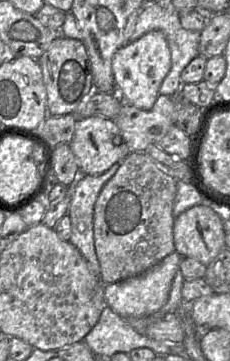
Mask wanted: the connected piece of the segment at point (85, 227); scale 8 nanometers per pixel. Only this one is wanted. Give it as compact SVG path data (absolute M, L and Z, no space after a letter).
M115 163L100 175L80 175L73 187L70 187L68 215L71 219L71 237L68 241L81 252L89 269L98 278L100 265L94 244L94 206L103 186L116 173L120 163Z

